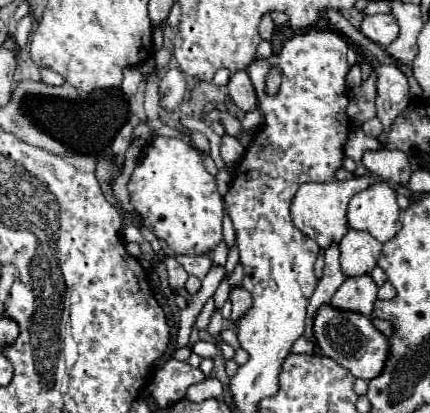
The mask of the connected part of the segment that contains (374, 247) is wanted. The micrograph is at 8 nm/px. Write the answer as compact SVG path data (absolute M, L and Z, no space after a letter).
M349 229L349 233L339 241L341 251L341 271L345 277L367 275L377 265L381 255L381 243L367 231Z

